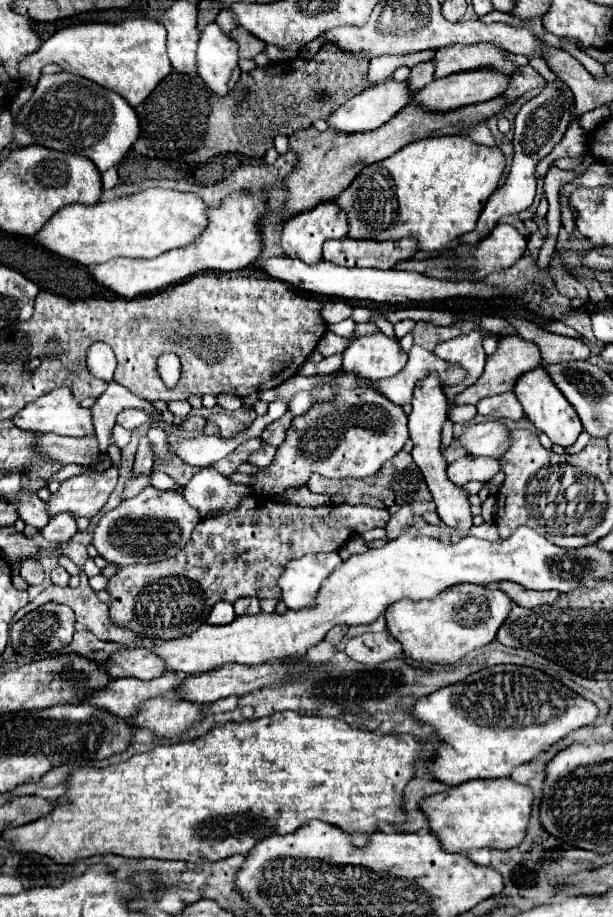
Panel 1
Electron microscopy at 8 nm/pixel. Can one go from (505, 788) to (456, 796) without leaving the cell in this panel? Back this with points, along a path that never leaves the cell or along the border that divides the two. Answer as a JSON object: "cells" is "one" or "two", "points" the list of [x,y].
{"cells":"one","points":[[461,804]]}

